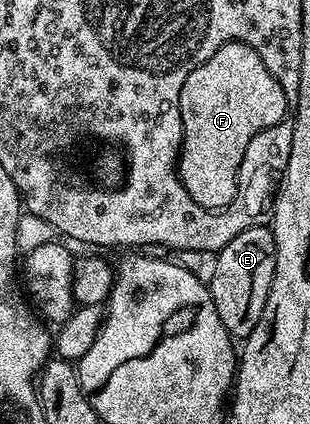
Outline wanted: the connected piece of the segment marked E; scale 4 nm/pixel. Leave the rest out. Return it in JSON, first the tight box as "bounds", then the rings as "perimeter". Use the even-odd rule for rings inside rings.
{"bounds":[209,226,277,341],"perimeter":[[[270,226],[254,227],[245,229],[245,233],[237,233],[237,237],[220,249],[214,259],[215,268],[211,271],[209,286],[217,317],[221,317],[221,325],[225,325],[232,340],[242,341],[249,333],[253,333],[257,321],[261,321],[269,289],[273,285],[277,249]]]}

